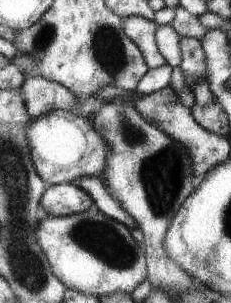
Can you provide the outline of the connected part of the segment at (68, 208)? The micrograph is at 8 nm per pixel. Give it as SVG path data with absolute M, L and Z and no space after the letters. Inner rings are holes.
M71 182L53 184L45 191L41 200L42 211L53 216L81 213L93 204L92 197Z

